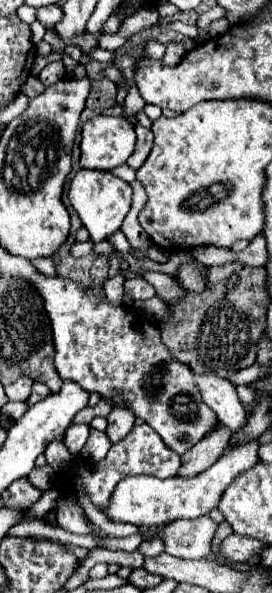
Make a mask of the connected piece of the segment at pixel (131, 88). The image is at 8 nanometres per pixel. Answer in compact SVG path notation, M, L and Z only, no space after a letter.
M125 82L127 95L124 102L124 115L134 126L138 124L136 114L144 109L145 101L142 99L136 83Z

